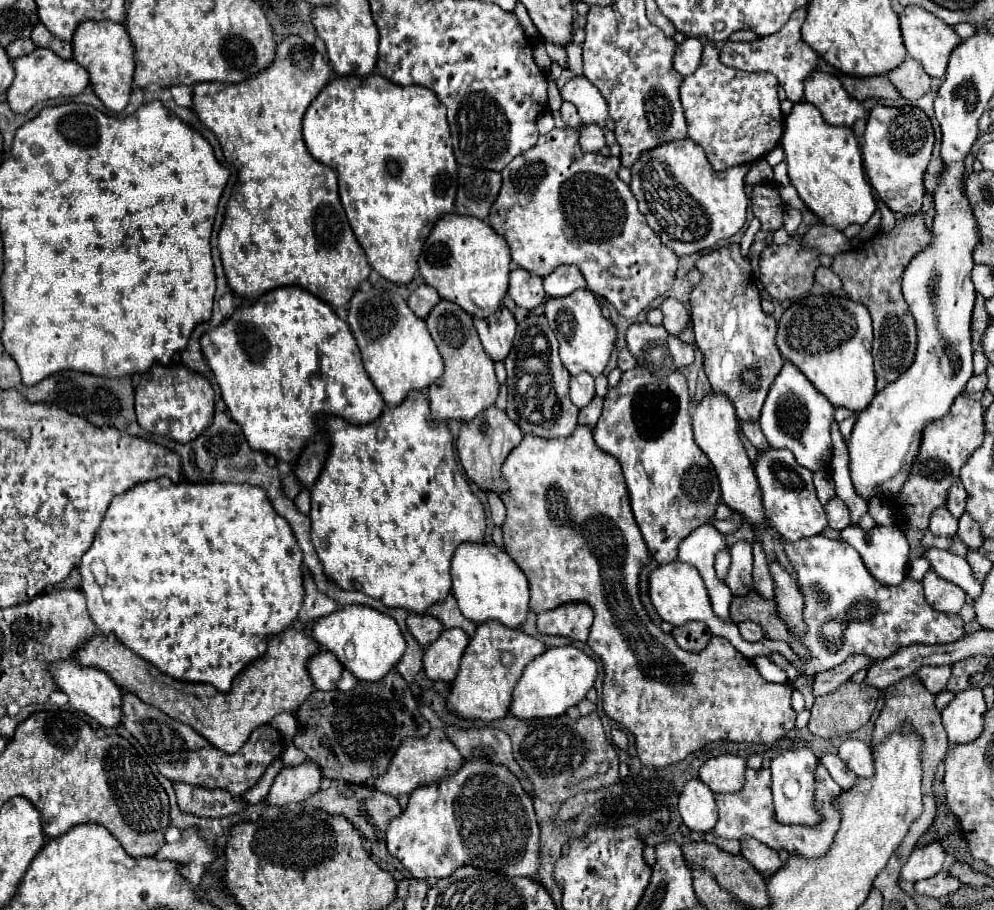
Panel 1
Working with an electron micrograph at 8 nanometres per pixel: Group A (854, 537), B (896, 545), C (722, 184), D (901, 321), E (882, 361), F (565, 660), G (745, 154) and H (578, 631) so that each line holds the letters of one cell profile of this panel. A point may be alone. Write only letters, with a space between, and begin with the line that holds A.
A B
C
D E
F
G
H

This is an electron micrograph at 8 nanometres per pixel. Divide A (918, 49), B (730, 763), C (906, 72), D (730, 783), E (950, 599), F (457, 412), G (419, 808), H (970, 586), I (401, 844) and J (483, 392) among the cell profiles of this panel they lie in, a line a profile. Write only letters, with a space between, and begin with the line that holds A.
A
B D
C
E
F J
G I
H

